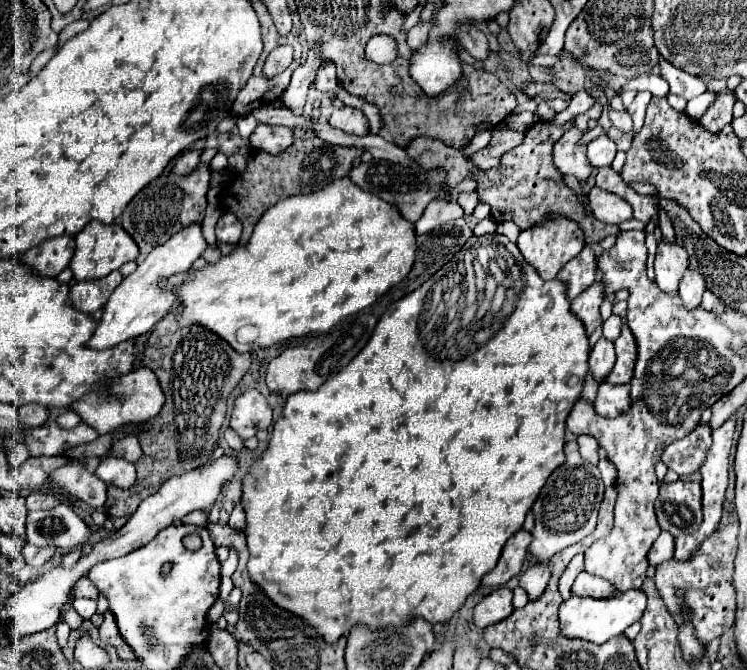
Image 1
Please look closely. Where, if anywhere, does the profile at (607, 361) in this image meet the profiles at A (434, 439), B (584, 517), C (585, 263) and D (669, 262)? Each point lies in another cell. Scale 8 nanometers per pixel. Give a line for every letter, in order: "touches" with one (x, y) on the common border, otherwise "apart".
A: touches (587, 360)
B: apart
C: apart
D: apart

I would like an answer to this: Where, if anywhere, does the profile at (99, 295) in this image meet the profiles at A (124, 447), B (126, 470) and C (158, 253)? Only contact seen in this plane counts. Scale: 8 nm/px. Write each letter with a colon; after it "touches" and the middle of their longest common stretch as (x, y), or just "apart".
A: apart
B: apart
C: touches (112, 291)

